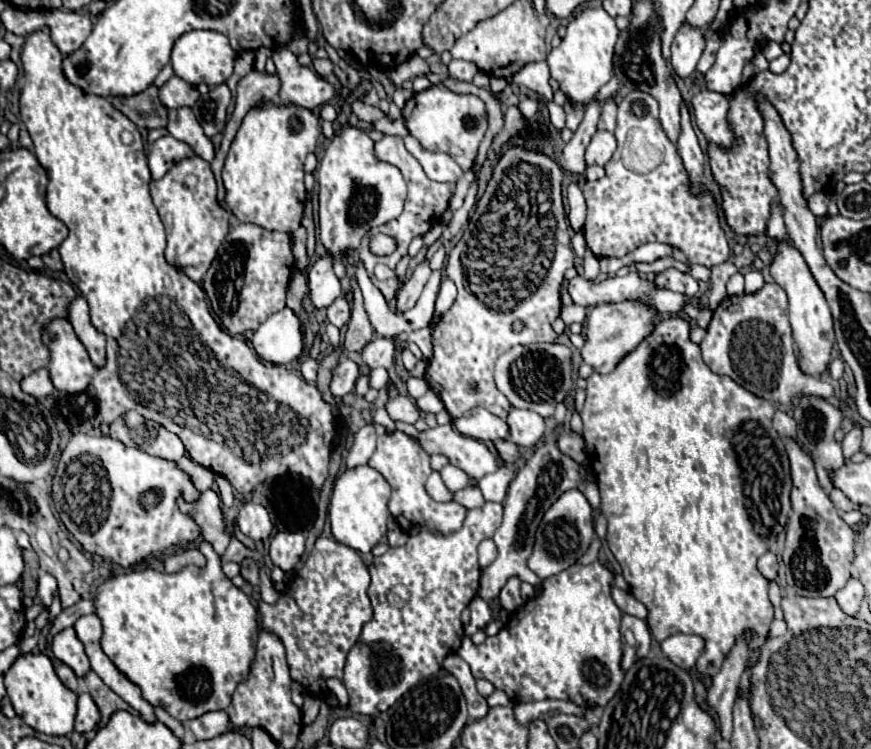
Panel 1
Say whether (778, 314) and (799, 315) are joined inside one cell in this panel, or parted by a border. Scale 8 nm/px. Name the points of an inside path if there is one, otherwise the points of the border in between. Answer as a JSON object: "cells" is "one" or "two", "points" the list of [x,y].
{"cells":"two","points":[[773,282],[780,285],[787,293],[789,322],[793,331],[800,369],[806,375],[813,378],[817,376],[824,377]]}

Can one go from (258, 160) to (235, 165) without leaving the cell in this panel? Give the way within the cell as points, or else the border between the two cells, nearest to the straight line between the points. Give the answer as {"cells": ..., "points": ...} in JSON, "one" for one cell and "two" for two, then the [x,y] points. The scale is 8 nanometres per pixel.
{"cells":"one","points":[[246,162]]}

